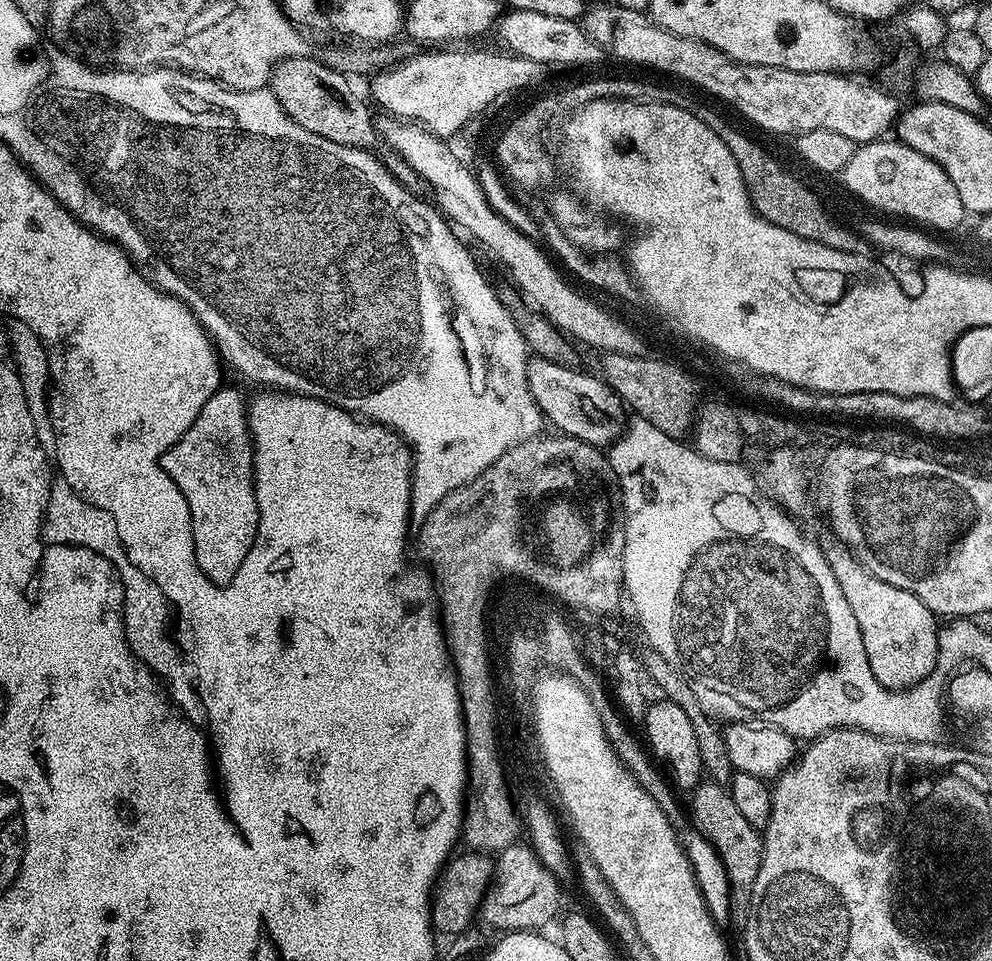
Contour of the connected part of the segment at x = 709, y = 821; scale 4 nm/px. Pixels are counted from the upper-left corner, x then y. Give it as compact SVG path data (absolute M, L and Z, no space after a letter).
M701 782L691 789L692 812L690 808L690 819L698 831L718 850L722 858L722 866L726 866L726 878L730 882L730 902L732 903L732 924L743 925L748 918L748 897L752 894L754 878L758 878L758 866L760 865L760 849L762 847L761 833L754 826L746 822L745 816L740 813L738 806L734 806L734 798L728 793L723 784Z

